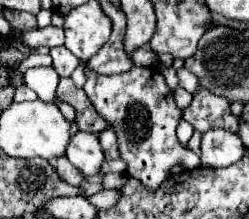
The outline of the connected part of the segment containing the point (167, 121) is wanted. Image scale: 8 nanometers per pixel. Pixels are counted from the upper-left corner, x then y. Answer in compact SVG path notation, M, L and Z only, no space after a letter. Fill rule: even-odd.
M133 67L127 73L119 75L95 75L93 71L87 73L85 93L95 105L97 113L105 117L117 133L121 157L127 161L129 169L127 175L141 181L147 189L157 189L165 183L171 175L171 169L185 161L185 169L195 169L201 161L189 149L181 147L175 129L181 121L181 111L173 103L171 91L165 85L163 77L157 69Z

